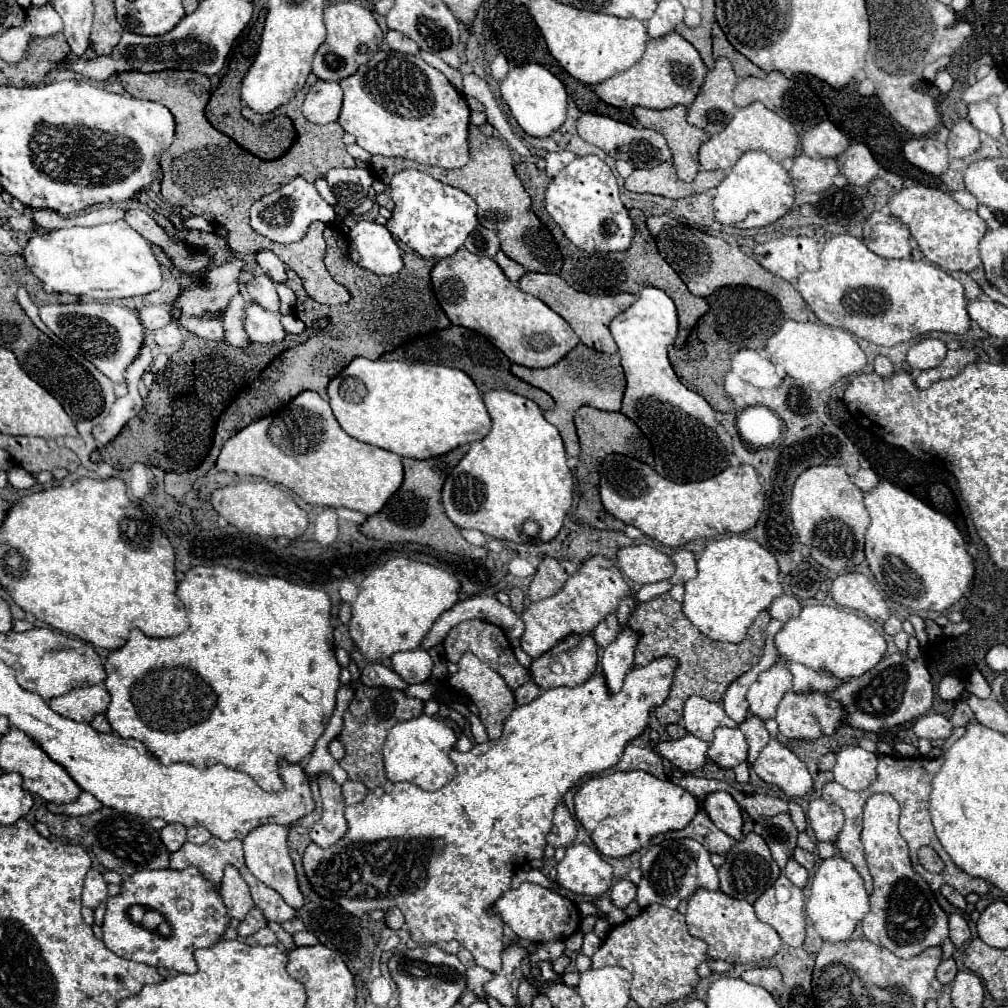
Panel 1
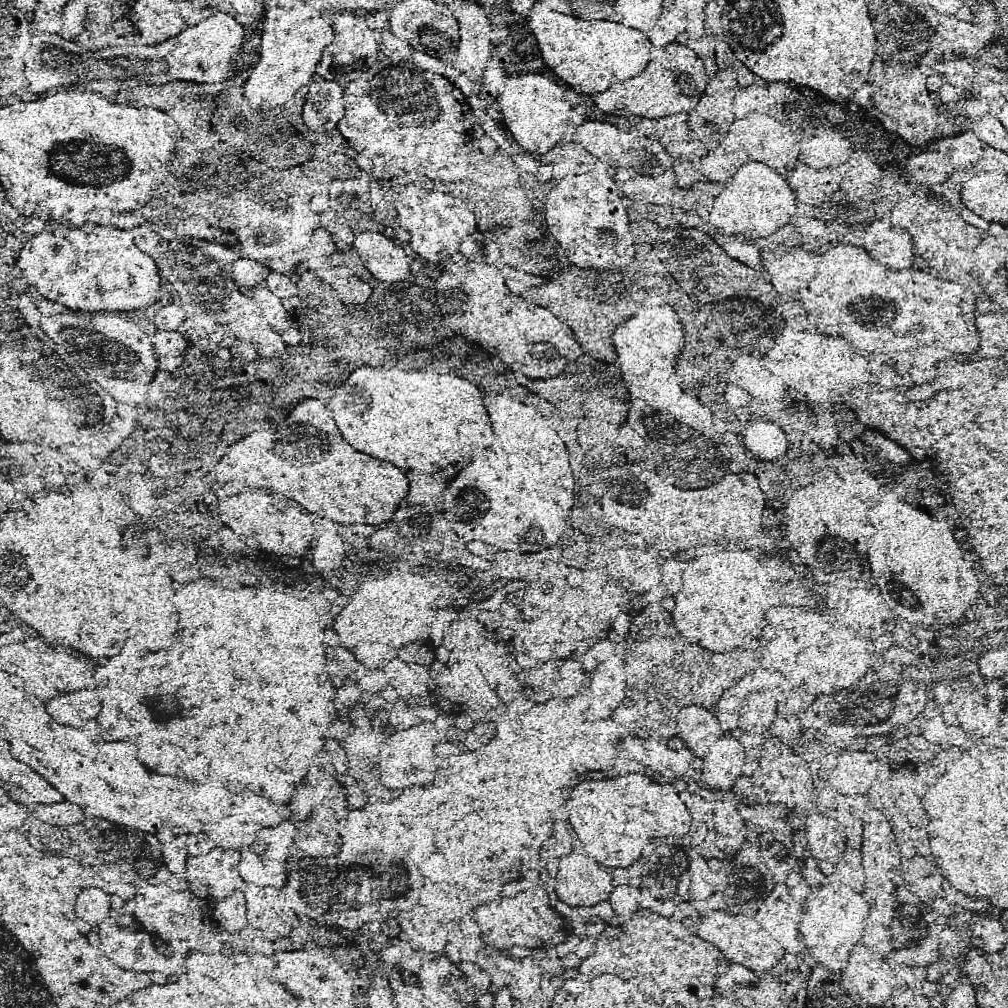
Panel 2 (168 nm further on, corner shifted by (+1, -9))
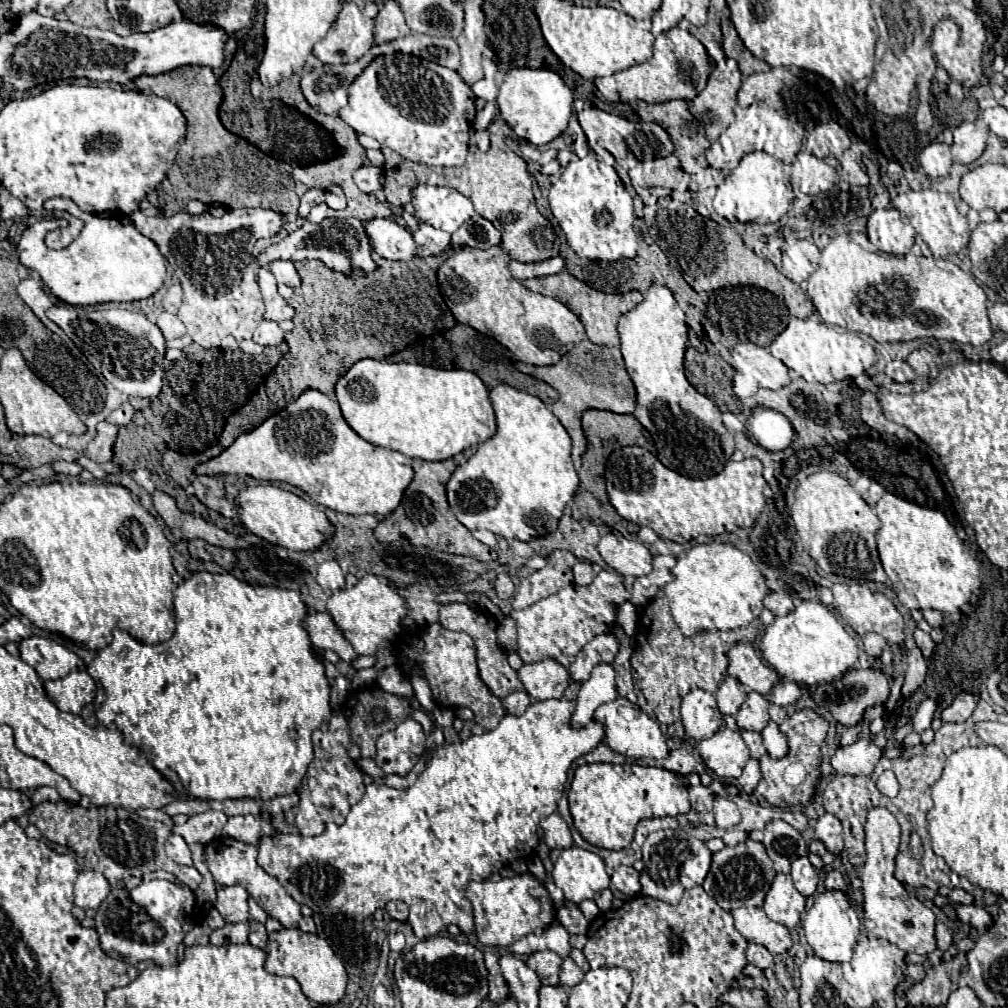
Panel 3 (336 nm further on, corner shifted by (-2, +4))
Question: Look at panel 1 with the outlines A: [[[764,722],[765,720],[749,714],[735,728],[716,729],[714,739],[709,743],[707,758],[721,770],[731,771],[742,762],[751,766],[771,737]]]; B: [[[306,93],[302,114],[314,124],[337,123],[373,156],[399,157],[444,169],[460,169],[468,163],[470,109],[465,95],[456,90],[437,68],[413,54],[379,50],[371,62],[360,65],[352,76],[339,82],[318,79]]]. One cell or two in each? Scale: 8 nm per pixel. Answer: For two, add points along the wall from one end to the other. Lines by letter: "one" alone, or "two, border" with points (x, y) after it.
A: two, border (736, 727), (741, 731), (748, 746), (746, 761)
B: two, border (339, 82), (342, 90), (342, 102), (337, 115), (337, 122)

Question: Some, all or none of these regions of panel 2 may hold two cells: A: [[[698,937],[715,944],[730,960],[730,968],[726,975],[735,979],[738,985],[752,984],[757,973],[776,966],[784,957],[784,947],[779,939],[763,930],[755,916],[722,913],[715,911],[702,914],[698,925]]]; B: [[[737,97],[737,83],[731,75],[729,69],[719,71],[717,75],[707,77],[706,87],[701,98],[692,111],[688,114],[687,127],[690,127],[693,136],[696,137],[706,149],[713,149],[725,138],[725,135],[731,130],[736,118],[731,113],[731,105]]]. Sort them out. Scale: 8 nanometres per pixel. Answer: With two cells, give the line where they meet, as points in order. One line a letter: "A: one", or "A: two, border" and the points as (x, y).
A: two, border (730, 964), (732, 962), (746, 964), (756, 973)
B: one

